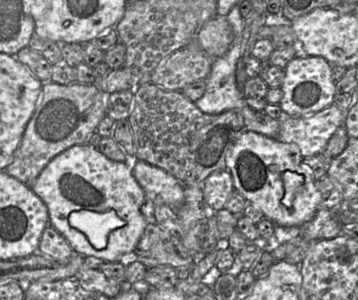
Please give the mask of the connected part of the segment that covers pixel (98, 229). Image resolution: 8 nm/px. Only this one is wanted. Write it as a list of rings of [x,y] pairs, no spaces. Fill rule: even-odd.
[[[88,144],[73,145],[56,155],[37,177],[32,190],[48,208],[49,225],[66,239],[75,254],[81,256],[119,262],[124,254],[134,252],[147,223],[156,223],[152,205],[147,202],[145,192],[130,167],[107,158],[98,147]]]

